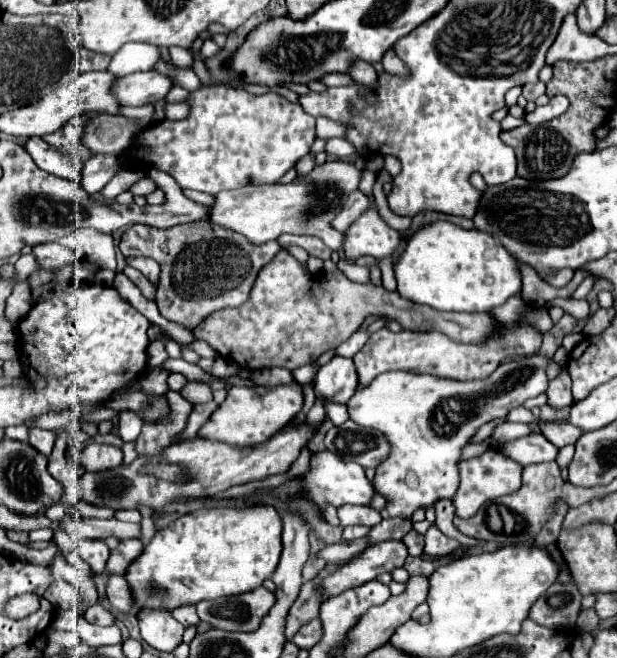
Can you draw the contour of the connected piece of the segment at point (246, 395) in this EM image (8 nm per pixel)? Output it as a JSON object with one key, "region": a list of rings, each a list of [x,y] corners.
{"region":[[[299,383],[279,385],[279,387],[231,387],[227,391],[227,399],[213,411],[207,423],[199,429],[199,437],[223,441],[235,447],[255,447],[259,443],[269,441],[273,433],[285,427],[301,409],[303,393]]]}

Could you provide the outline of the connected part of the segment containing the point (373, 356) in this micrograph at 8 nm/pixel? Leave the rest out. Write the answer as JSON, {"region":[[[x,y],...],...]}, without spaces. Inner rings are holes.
{"region":[[[523,325],[523,329],[511,329],[511,333],[507,333],[507,329],[501,329],[499,335],[495,335],[491,341],[487,341],[481,347],[455,343],[443,333],[433,333],[433,331],[431,333],[413,333],[413,331],[391,333],[387,327],[383,327],[369,337],[363,349],[353,357],[353,363],[359,377],[359,387],[369,385],[377,375],[385,371],[427,373],[427,375],[455,379],[455,381],[473,381],[473,379],[489,377],[505,357],[529,355],[539,351],[539,347],[541,347],[541,335],[535,333],[535,329],[527,329],[527,325]]]}

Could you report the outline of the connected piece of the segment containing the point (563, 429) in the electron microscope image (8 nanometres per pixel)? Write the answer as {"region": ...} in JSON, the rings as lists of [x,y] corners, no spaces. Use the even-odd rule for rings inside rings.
{"region":[[[545,423],[545,425],[543,425],[543,435],[545,435],[553,445],[557,445],[559,449],[565,447],[565,445],[569,445],[569,443],[575,443],[581,433],[583,433],[581,429],[569,425],[569,423],[561,423],[561,425]]]}

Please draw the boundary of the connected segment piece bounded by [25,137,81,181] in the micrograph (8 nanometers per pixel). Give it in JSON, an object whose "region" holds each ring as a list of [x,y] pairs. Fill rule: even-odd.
{"region":[[[31,137],[25,143],[25,151],[33,157],[33,161],[37,163],[37,167],[41,167],[47,173],[53,173],[57,177],[63,179],[71,179],[71,181],[79,181],[79,173],[81,173],[81,165],[77,161],[71,161],[63,155],[59,155],[55,149],[51,149],[41,137]]]}

